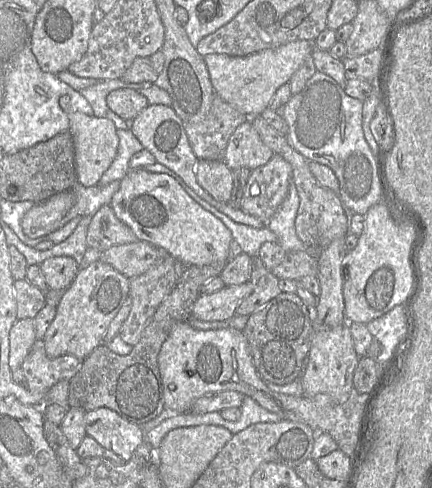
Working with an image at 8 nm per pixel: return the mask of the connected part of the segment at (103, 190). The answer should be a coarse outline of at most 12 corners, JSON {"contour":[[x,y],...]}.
{"contour":[[120,181],[106,186],[70,190],[75,203],[61,220],[64,226],[77,216],[93,216],[110,205]]}

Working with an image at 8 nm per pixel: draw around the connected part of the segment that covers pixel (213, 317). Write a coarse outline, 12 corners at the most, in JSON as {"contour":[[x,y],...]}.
{"contour":[[248,281],[201,294],[192,316],[228,321],[253,291]]}

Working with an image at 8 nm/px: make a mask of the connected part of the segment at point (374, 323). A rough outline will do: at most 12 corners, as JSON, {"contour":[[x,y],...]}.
{"contour":[[402,304],[368,322],[365,356],[382,364],[405,332]]}

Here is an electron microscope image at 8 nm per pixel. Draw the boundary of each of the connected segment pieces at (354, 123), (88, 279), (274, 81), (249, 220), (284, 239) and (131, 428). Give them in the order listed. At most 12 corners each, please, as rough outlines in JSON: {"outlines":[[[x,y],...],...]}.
{"outlines":[[[317,71],[283,107],[288,143],[345,208],[380,202],[363,101]],[[96,261],[79,270],[43,341],[53,359],[103,343],[129,279]],[[297,40],[203,58],[216,95],[247,117],[269,107],[312,48]],[[149,104],[132,133],[158,163],[233,221],[265,227],[256,216],[215,200],[196,177],[198,158],[171,106]],[[298,190],[286,198],[268,223],[286,252],[306,250],[295,229]],[[109,408],[86,411],[87,435],[124,461],[144,441],[142,426]]]}

